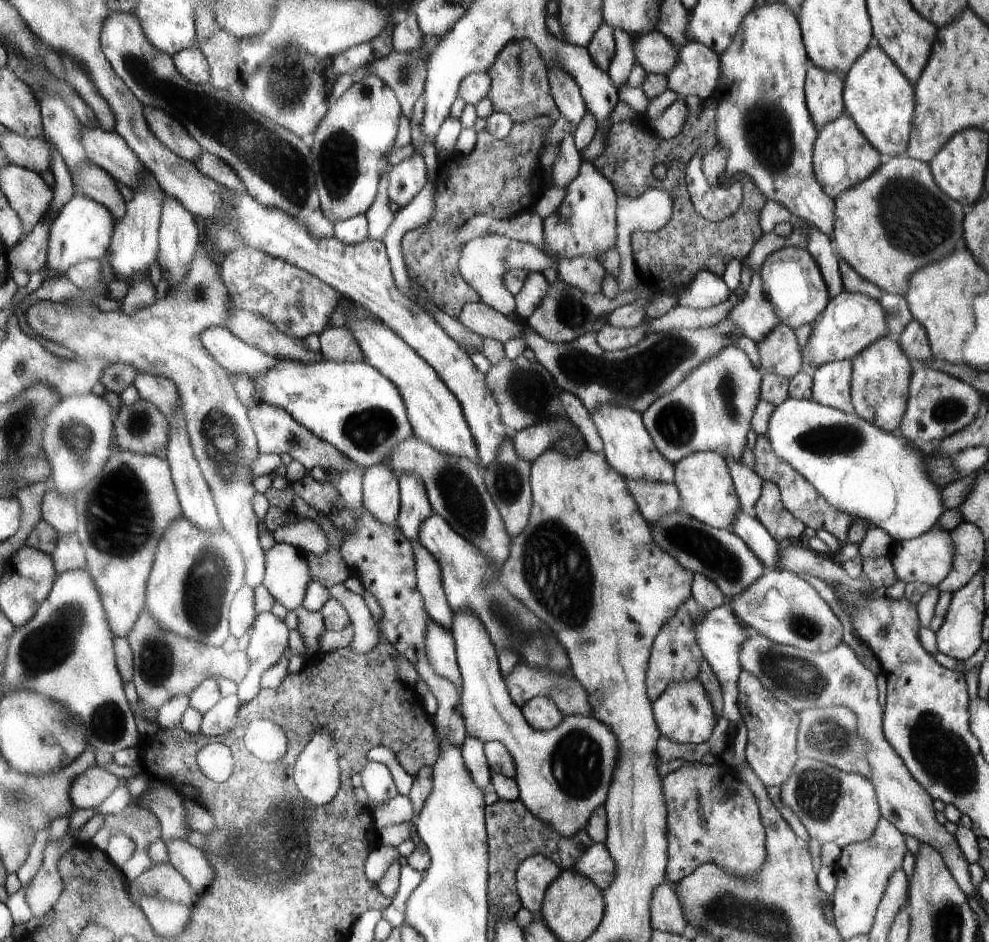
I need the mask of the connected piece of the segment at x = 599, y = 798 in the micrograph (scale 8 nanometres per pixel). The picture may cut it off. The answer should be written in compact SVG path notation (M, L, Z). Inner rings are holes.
M454 613L453 615L453 627L451 634L455 642L455 655L457 658L457 665L459 666L459 671L461 674L461 692L460 697L460 710L462 711L462 718L464 719L465 728L468 732L468 735L474 735L478 737L483 743L488 741L498 741L501 742L507 749L508 752L513 756L515 767L516 767L516 776L514 782L518 785L519 788L519 799L526 805L526 808L529 809L534 816L537 816L540 820L545 821L552 827L562 838L570 838L574 834L578 834L582 828L586 827L588 819L592 816L594 810L600 806L604 806L606 800L608 800L609 787L613 782L613 776L615 770L618 767L618 758L620 758L620 744L616 734L614 734L613 729L609 725L604 724L602 721L599 721L592 715L565 715L563 721L551 731L538 731L532 725L529 724L529 721L525 719L524 713L521 711L521 708L518 708L518 705L514 702L512 697L509 695L508 686L505 684L504 676L502 676L500 659L497 656L493 642L490 640L486 628L480 622L479 618L476 617L473 613Z

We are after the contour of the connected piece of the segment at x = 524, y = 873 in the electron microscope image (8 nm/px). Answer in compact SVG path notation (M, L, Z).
M532 855L516 870L517 893L521 904L534 916L540 915L545 892L561 874L560 866L550 857Z

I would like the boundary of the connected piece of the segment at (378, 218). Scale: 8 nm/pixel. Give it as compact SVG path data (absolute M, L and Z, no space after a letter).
M390 165L390 168L387 168L386 174L380 177L376 198L374 198L374 202L372 202L370 208L365 212L369 220L368 238L377 241L383 240L383 237L388 232L389 226L395 219L395 214L392 213L389 207L388 184L390 170L392 170L392 165Z

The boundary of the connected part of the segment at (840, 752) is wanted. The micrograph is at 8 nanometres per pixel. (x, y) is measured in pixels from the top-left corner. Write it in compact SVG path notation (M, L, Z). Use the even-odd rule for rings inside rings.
M843 706L816 707L799 712L800 731L797 734L797 752L800 758L809 758L833 765L845 773L858 773L870 780L873 768L869 763L870 743L858 730L858 717Z

